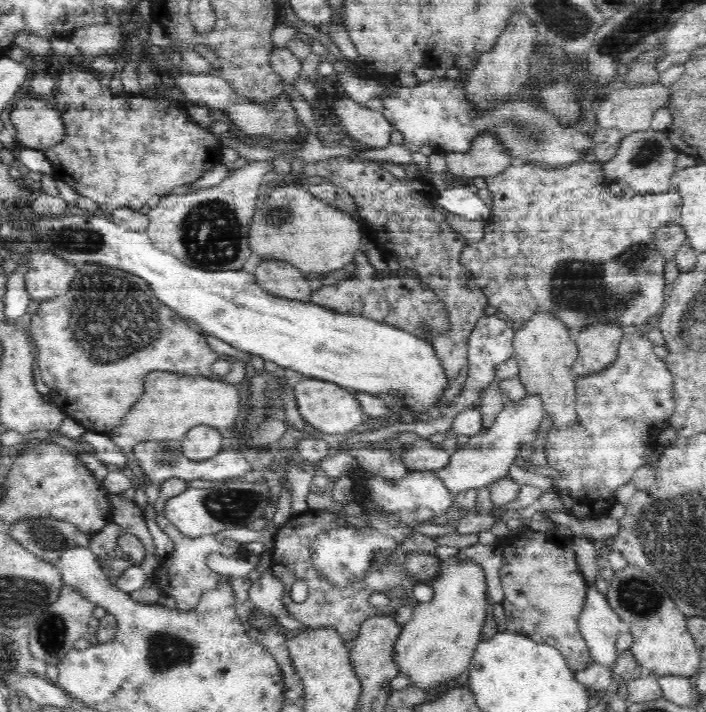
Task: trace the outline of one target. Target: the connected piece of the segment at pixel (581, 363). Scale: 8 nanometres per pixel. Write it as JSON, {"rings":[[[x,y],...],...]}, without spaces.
{"rings":[[[596,322],[575,336],[578,354],[571,371],[574,376],[594,373],[616,360],[623,327],[615,322]]]}

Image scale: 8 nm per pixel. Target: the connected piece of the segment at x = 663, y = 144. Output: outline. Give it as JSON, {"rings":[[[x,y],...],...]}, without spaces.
{"rings":[[[653,129],[638,131],[626,135],[619,144],[616,154],[600,165],[607,183],[624,180],[627,186],[638,196],[668,192],[674,185],[672,176],[677,171],[676,158],[679,150],[668,139],[666,131]]]}

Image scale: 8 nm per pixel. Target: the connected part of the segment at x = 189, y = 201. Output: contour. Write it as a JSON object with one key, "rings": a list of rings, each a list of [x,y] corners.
{"rings":[[[272,161],[249,162],[216,186],[182,195],[163,195],[149,210],[149,223],[144,231],[156,248],[172,253],[192,268],[240,271],[252,256],[248,240],[252,215],[257,211],[254,202],[266,190],[264,176],[272,170]]]}

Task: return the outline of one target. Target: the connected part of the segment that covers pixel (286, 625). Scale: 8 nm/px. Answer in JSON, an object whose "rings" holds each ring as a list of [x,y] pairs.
{"rings":[[[268,568],[256,582],[251,584],[249,599],[255,604],[256,608],[263,610],[266,614],[274,615],[276,622],[284,631],[304,632],[309,627],[288,614],[282,602],[283,592],[283,582],[280,582]]]}

